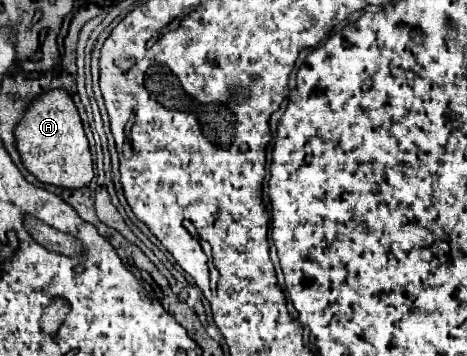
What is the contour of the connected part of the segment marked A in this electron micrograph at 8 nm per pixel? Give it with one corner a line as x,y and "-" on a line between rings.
50,90
34,100
16,128
16,140
24,166
40,182
62,188
82,188
94,178
88,138
84,134
74,100
66,90

